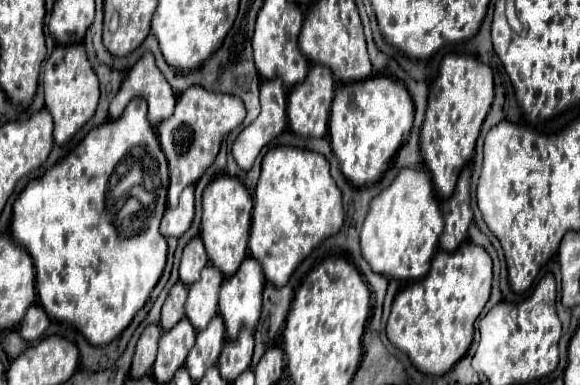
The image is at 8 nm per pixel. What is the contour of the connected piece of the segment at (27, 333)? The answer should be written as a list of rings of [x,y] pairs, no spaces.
[[[31,305],[19,325],[19,335],[25,341],[35,341],[43,335],[43,331],[49,327],[49,317],[43,311],[41,305]]]

